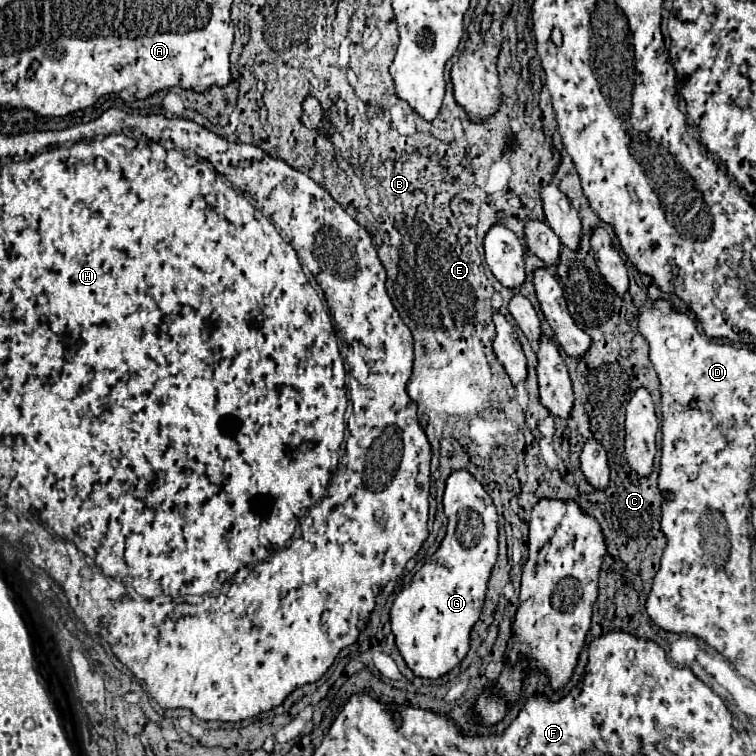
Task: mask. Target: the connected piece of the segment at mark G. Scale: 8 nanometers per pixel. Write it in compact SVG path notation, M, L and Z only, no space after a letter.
M454 471L448 477L446 491L444 491L444 513L448 517L448 531L444 541L440 543L432 559L424 563L420 571L416 571L412 583L398 593L390 609L392 633L396 637L396 647L400 655L404 657L406 665L412 669L416 677L426 677L426 679L438 679L446 675L448 671L458 667L466 657L470 649L470 631L480 619L480 611L486 595L486 583L498 557L496 507L490 495L486 493L486 489L468 471Z

